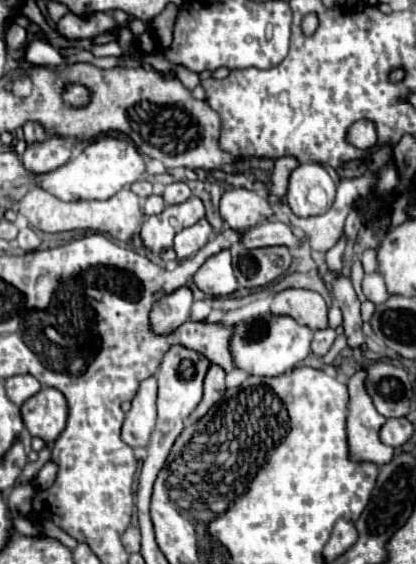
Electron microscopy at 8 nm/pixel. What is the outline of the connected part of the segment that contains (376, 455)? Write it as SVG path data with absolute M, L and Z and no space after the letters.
M361 368L347 382L347 386L349 386L349 416L347 416L349 448L351 448L351 458L353 460L371 460L371 462L381 466L381 464L393 460L395 450L379 440L379 430L381 430L381 426L385 424L387 418L377 412L377 408L373 404L373 398L369 396L369 392L365 388L365 378L367 378L367 370Z

